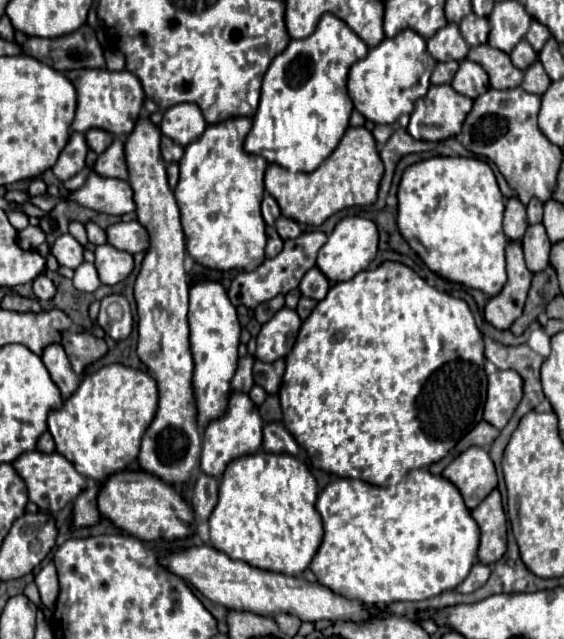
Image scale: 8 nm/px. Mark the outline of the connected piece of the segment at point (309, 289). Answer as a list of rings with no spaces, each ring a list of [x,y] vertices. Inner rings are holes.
[[[313,267],[301,279],[299,291],[301,291],[303,297],[311,297],[315,301],[321,301],[327,295],[327,291],[329,291],[329,281],[317,267]]]

